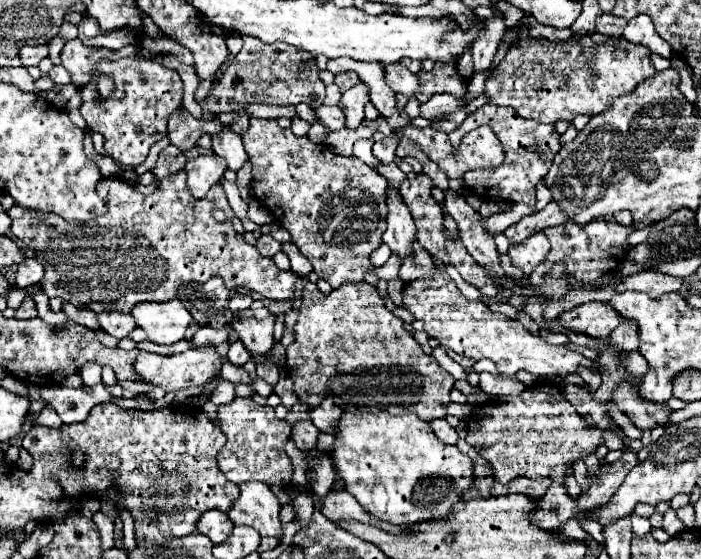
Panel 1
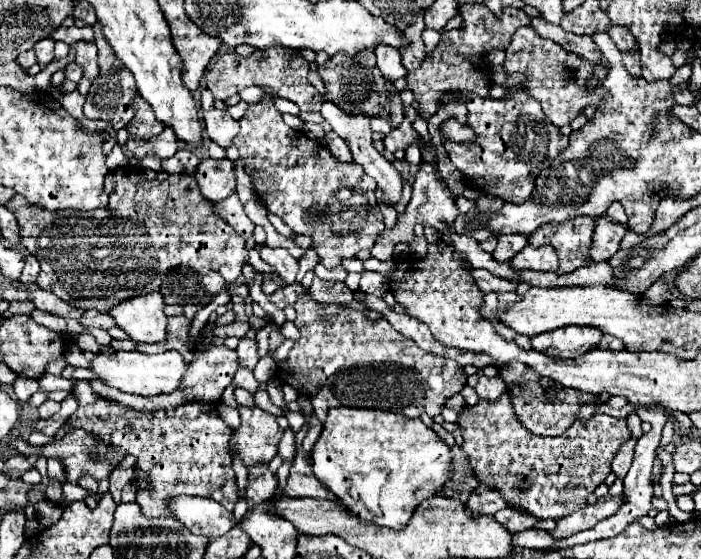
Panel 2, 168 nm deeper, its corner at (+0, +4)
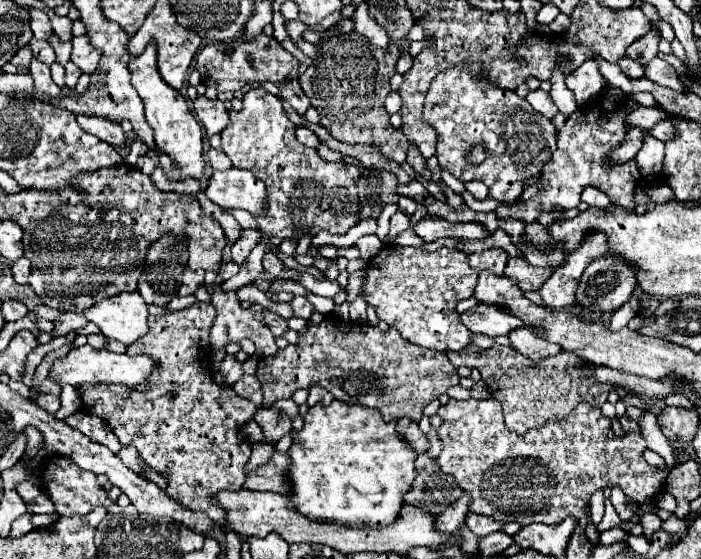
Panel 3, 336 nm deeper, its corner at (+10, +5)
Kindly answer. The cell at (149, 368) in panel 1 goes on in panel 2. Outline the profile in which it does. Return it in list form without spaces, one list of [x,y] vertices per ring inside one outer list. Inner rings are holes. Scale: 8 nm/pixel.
[[[167,350],[163,354],[143,354],[143,352],[117,352],[115,358],[103,358],[97,354],[97,358],[91,362],[91,368],[99,374],[99,378],[127,394],[139,394],[139,396],[157,396],[157,394],[171,394],[179,388],[185,372],[187,362],[177,350]]]

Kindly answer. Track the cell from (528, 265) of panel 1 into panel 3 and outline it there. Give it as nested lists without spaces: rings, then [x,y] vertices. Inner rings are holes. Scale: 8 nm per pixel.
[[[513,257],[507,261],[505,267],[505,275],[511,279],[517,279],[517,283],[521,285],[523,291],[537,291],[541,289],[541,285],[551,277],[553,269],[549,267],[533,267],[529,261],[525,261],[523,257]]]

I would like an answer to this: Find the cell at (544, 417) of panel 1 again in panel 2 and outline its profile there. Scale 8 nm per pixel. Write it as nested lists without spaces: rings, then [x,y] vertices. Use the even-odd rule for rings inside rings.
[[[505,392],[497,400],[479,400],[475,406],[467,408],[461,412],[459,420],[461,424],[461,434],[463,434],[463,450],[469,456],[469,464],[475,472],[475,476],[491,486],[503,492],[505,500],[511,506],[521,506],[523,510],[529,510],[529,514],[537,518],[563,518],[587,504],[587,494],[591,494],[601,482],[605,482],[605,476],[611,472],[611,460],[619,446],[629,440],[629,432],[625,432],[625,420],[623,418],[613,418],[607,414],[595,414],[586,421],[577,420],[561,434],[555,438],[547,436],[537,436],[529,432],[521,420],[517,418],[513,404],[511,404],[511,394]]]

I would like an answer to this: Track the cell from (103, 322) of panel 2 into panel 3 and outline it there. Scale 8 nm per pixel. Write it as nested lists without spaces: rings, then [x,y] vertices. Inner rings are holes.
[[[61,313],[59,317],[55,317],[53,323],[55,323],[55,327],[51,331],[53,337],[63,337],[63,335],[87,325],[87,321],[81,313]]]

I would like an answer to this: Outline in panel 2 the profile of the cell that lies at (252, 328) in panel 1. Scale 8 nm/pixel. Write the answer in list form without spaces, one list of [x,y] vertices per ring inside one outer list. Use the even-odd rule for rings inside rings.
[[[241,338],[239,346],[237,346],[237,356],[239,356],[239,366],[245,368],[255,368],[257,360],[259,360],[259,352],[257,352],[257,340],[255,338]]]

